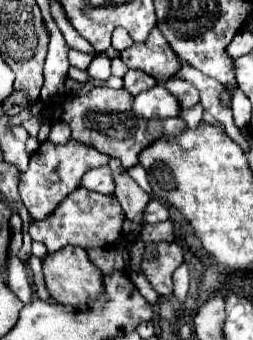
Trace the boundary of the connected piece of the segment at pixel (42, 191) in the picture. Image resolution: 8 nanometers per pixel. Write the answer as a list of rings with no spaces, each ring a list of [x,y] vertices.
[[[50,140],[42,142],[40,150],[36,154],[32,154],[30,158],[30,164],[28,164],[28,170],[20,176],[20,196],[22,196],[22,202],[26,204],[30,216],[34,220],[40,220],[40,218],[46,218],[48,214],[52,214],[52,210],[72,192],[80,186],[80,178],[84,176],[84,172],[92,170],[92,168],[98,168],[98,166],[104,166],[108,164],[108,154],[102,154],[98,150],[94,150],[92,146],[88,144],[82,144],[82,142],[66,142],[64,146],[62,144],[52,144]]]

